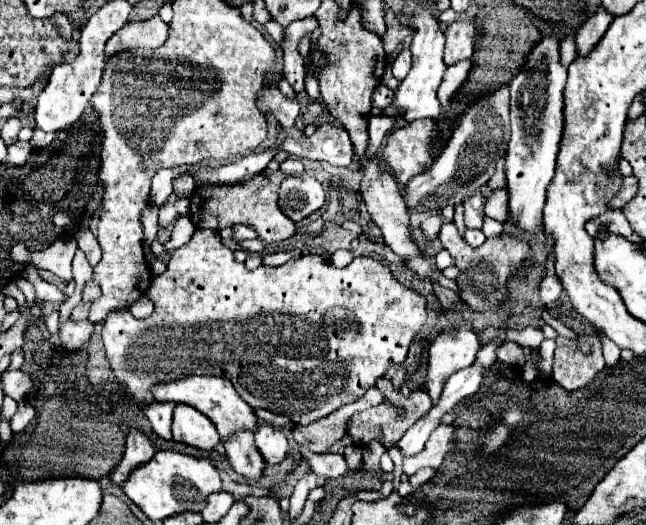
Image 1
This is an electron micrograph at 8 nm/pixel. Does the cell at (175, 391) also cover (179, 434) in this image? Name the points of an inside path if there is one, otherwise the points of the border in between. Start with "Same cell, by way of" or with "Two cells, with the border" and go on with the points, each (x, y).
Two cells, with the border (176, 405), (180, 403), (186, 404), (199, 410), (201, 414), (205, 414), (215, 425), (220, 442)

